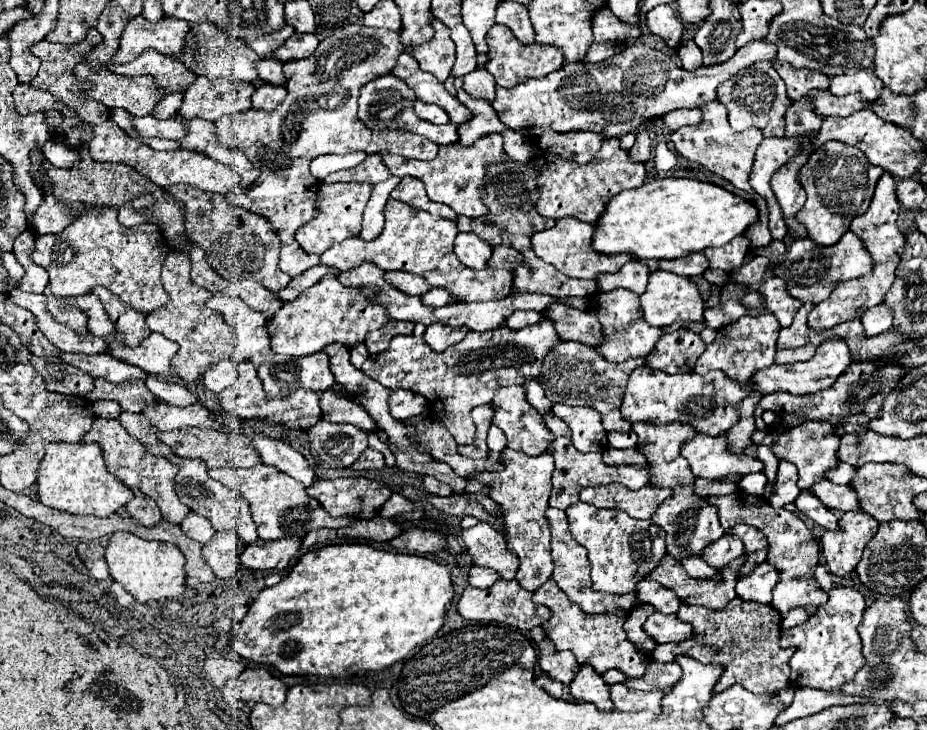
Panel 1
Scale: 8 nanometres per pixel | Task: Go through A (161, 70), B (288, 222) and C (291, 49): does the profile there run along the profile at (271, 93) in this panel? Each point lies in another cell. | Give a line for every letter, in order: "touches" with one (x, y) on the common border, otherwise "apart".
A: apart
B: touches (276, 106)
C: apart

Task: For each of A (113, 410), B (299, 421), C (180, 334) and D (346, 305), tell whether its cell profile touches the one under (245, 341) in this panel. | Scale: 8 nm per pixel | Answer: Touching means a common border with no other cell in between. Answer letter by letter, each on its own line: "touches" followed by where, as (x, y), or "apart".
A: apart
B: touches (248, 360)
C: touches (225, 322)
D: touches (269, 340)

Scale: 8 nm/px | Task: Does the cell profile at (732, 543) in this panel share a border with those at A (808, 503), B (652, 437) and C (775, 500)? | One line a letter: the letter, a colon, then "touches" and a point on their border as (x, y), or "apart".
A: apart
B: touches (711, 542)
C: apart

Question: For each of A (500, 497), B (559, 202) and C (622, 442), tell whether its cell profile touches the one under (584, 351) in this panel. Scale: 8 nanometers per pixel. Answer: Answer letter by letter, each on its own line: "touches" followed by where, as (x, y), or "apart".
A: apart
B: apart
C: touches (619, 431)

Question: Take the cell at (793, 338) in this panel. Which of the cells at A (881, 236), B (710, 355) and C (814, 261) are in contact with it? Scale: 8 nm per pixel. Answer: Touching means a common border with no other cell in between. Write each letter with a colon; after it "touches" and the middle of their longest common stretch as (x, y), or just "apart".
A: touches (806, 317)
B: touches (776, 339)
C: touches (809, 302)

